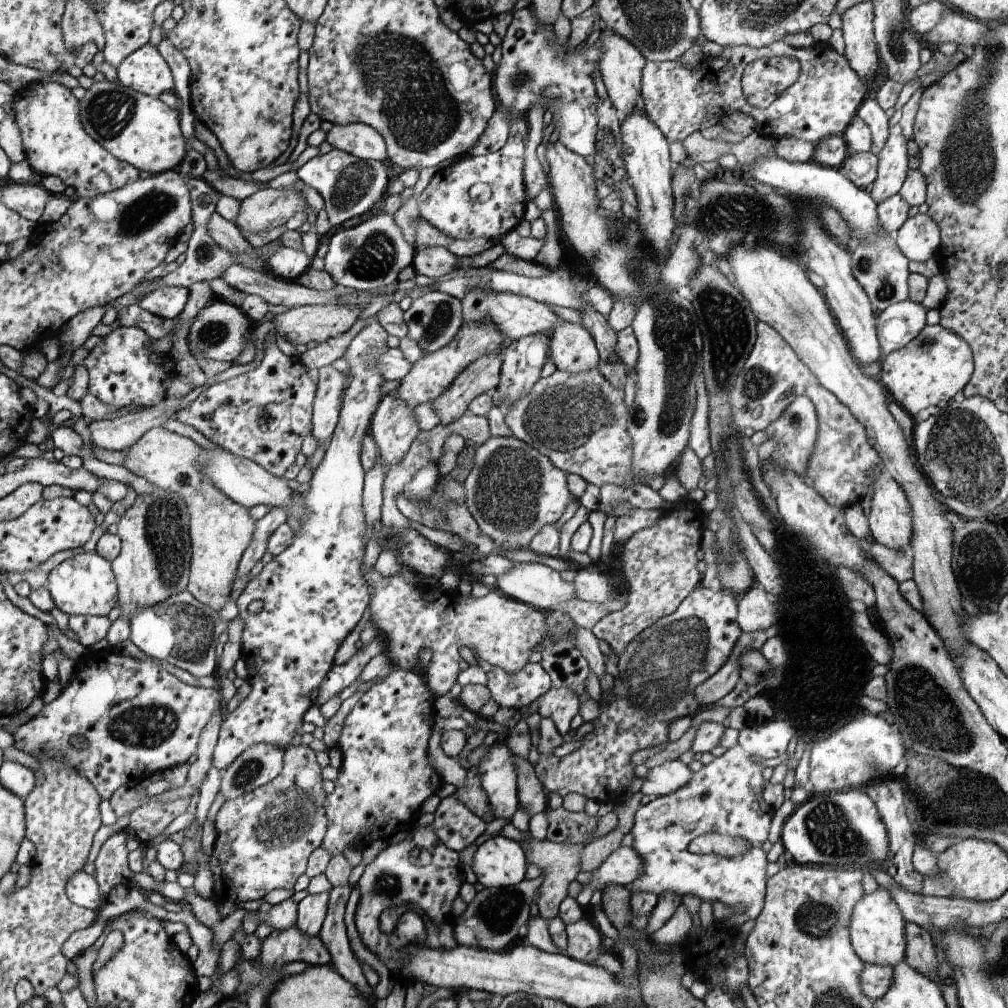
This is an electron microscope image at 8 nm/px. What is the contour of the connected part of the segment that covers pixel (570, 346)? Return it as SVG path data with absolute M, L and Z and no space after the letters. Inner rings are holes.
M563 321L563 326L550 338L550 355L556 369L578 375L599 368L599 353L586 328Z

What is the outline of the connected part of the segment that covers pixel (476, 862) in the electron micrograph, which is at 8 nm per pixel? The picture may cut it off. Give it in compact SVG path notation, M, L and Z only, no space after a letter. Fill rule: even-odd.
M498 835L475 851L471 867L484 887L515 887L526 877L526 856L518 841Z

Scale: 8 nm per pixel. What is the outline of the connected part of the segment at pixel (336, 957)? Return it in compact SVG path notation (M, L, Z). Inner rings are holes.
M333 887L329 892L329 902L319 940L324 943L331 957L331 966L344 978L355 985L363 995L371 997L374 990L367 984L358 959L353 955L345 928L345 909L353 887Z

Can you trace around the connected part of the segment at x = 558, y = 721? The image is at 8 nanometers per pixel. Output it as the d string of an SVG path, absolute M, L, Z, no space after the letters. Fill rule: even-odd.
M561 687L539 698L538 713L542 718L551 719L557 730L566 734L570 730L570 722L578 714L579 706L577 693Z

